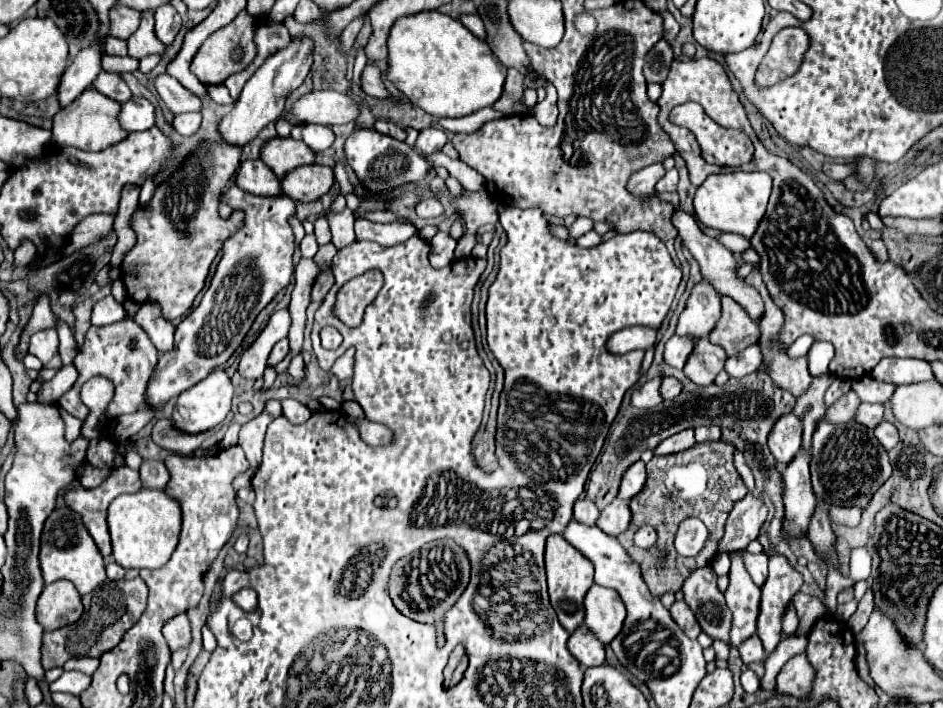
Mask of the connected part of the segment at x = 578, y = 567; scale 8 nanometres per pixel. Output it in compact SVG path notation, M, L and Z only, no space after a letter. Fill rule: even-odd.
M551 535L545 545L545 569L551 605L557 611L559 623L571 633L583 623L583 599L589 587L593 585L593 563L587 557L581 557L561 535Z

